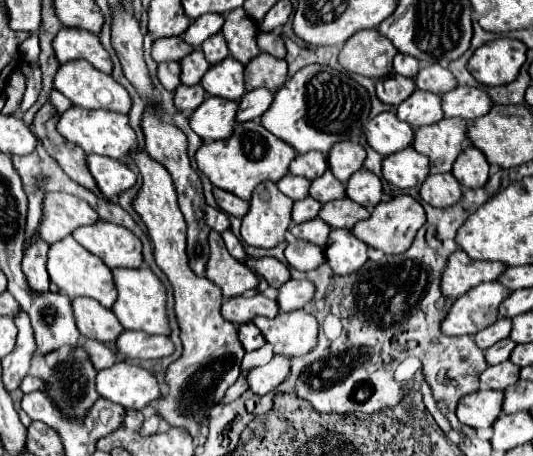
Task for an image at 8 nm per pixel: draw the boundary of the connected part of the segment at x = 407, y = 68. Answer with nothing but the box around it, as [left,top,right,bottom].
[394,53,418,77]

